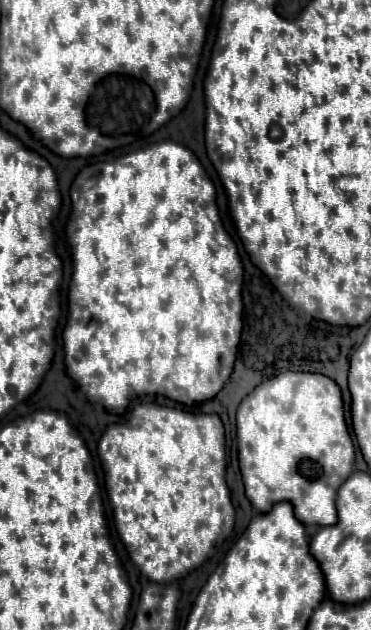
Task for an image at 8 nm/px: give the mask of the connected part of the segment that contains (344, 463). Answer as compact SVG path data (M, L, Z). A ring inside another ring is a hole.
M282 372L278 376L272 376L270 380L262 382L260 386L256 386L238 406L238 414L236 414L236 428L238 428L238 460L240 460L240 472L242 472L242 480L244 480L244 488L246 488L246 496L252 502L252 506L260 512L268 512L276 502L288 500L294 504L294 512L296 518L302 524L316 524L316 526L330 526L338 520L338 512L336 512L336 492L340 488L340 484L350 476L352 466L354 466L354 444L346 426L346 418L344 418L344 402L342 402L342 392L338 388L338 384L322 374L312 374L312 372Z

